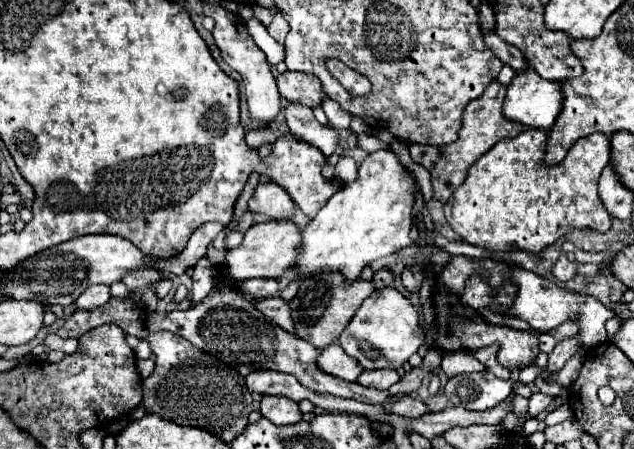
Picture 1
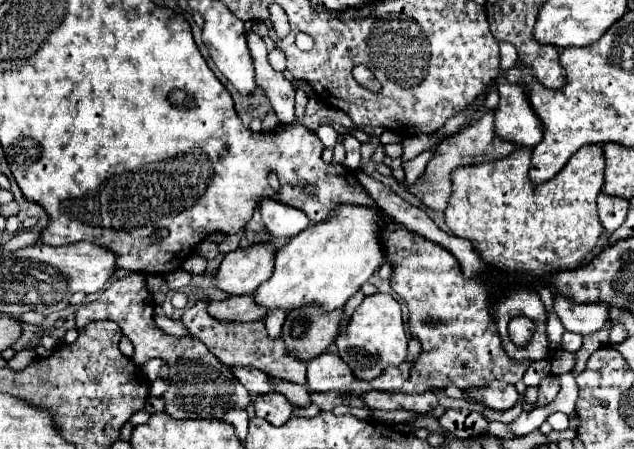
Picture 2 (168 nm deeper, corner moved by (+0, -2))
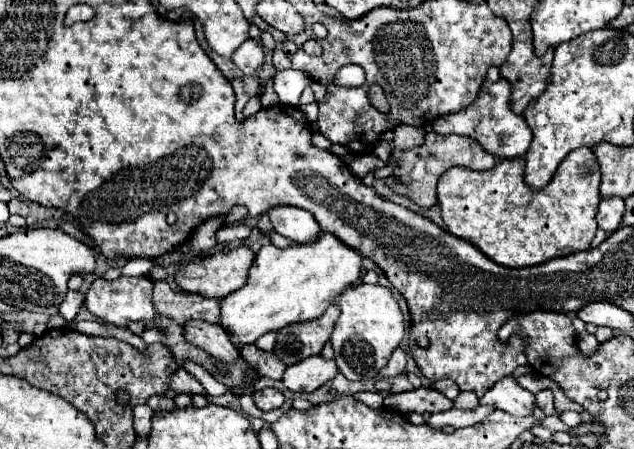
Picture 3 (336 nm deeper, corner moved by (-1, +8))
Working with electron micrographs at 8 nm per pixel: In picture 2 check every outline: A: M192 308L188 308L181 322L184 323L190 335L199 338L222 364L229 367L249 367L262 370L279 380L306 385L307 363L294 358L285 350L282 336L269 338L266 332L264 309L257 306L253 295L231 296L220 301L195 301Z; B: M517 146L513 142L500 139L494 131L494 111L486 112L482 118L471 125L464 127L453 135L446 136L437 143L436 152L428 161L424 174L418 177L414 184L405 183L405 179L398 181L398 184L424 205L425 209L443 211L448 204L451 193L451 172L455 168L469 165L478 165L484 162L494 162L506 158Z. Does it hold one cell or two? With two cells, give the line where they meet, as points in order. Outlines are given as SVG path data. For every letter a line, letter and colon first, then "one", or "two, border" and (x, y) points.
A: two, border (209, 302), (206, 310), (218, 320), (226, 322), (262, 320)
B: one

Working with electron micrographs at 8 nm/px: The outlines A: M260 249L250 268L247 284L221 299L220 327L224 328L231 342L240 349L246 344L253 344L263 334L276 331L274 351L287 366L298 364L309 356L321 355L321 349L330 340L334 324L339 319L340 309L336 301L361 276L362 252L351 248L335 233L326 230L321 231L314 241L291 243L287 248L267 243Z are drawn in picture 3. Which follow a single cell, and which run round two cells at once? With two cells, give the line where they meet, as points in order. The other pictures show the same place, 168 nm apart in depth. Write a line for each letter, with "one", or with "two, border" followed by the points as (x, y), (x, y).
A: two, border (335, 303), (333, 302), (314, 319), (291, 322), (276, 331)

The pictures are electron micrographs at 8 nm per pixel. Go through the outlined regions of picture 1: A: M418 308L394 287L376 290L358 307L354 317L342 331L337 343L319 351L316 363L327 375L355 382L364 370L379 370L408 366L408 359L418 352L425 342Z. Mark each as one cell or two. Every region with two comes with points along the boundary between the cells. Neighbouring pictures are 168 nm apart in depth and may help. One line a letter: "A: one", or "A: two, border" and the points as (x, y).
A: two, border (337, 343), (351, 356), (364, 369)

